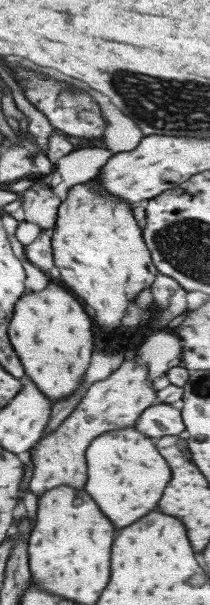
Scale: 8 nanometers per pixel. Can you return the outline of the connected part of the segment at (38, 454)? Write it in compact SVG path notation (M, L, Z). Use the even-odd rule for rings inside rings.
M134 358L123 359L106 379L96 381L88 387L78 405L54 431L42 436L29 449L27 455L32 467L28 489L36 497L59 485L83 488L87 478L85 451L90 442L105 431L134 426L140 413L154 403L155 389L147 382L147 375L146 364L138 364Z

